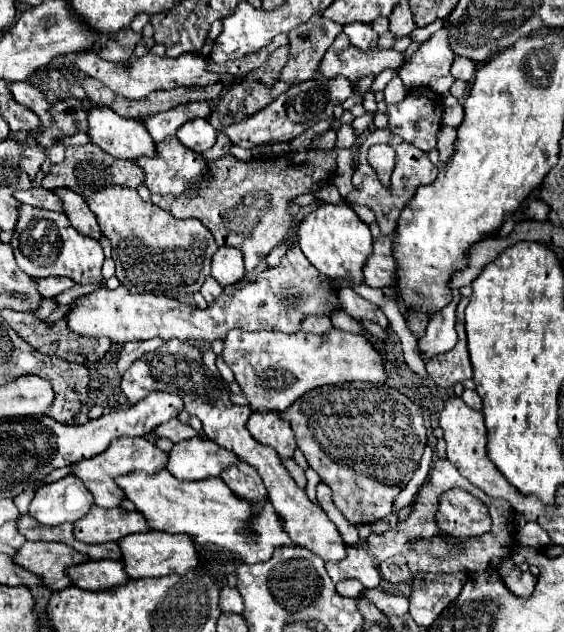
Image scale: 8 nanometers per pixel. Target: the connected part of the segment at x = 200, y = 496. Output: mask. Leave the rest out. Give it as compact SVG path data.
M160 470L158 474L132 472L126 476L118 476L116 484L146 516L152 530L164 530L170 534L190 534L198 546L198 554L204 568L222 574L234 574L238 564L266 562L276 546L292 544L288 534L282 530L280 518L270 502L252 520L254 536L246 538L238 534L238 528L242 528L250 518L250 506L246 504L246 500L240 500L234 492L230 492L230 488L220 478L208 478L202 482L182 482L176 480L168 470Z

